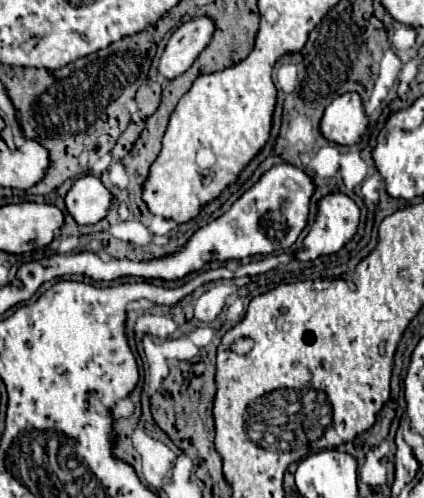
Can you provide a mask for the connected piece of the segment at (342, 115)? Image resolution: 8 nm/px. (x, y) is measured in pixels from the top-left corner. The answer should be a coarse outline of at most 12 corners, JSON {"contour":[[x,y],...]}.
{"contour":[[357,93],[335,97],[319,121],[321,135],[355,145],[367,117]]}

